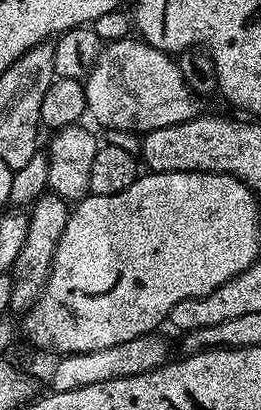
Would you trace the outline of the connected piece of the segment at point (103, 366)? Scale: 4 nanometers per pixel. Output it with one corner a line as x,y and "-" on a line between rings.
150,333
135,337
135,341
123,341
123,345
111,345
107,349
95,349
91,353
75,353
74,355
63,355
56,360
53,372
49,375
50,392
71,393
71,389
84,389
86,385
99,385
99,381
111,381
119,377
139,377
139,373
154,371
162,366
170,358
169,347
160,339
160,334

